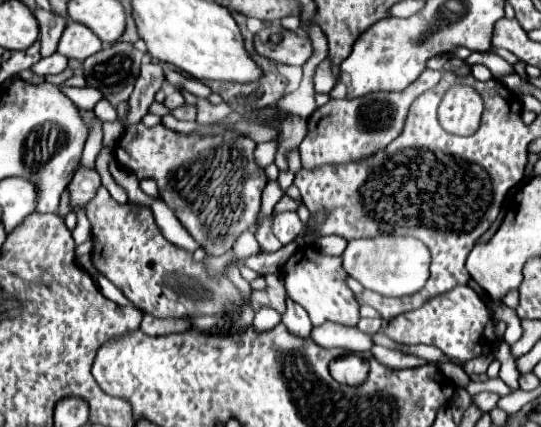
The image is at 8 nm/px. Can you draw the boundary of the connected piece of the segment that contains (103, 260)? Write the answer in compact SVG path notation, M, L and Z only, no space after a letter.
M101 185L95 199L91 199L91 203L87 205L87 217L93 227L93 265L113 285L117 285L135 307L141 307L153 317L181 319L225 315L233 305L241 309L243 303L249 303L255 313L261 307L271 307L279 311L279 315L285 313L285 287L281 275L265 275L267 287L263 291L253 291L245 301L239 289L227 277L211 277L207 265L193 261L193 255L189 251L169 243L161 235L149 207L139 207L133 203L119 205Z

